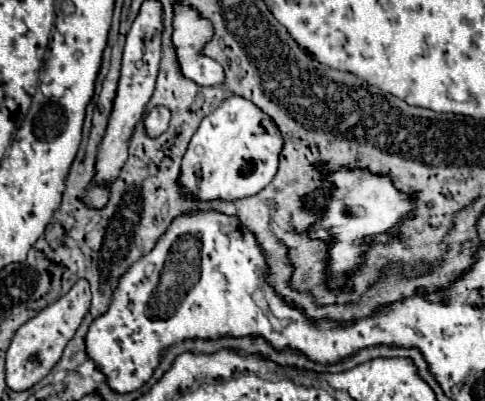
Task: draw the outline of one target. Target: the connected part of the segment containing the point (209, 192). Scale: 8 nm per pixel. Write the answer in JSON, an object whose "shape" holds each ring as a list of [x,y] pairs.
{"shape":[[[230,95],[228,99],[224,99],[224,103],[220,103],[216,111],[212,111],[202,119],[198,131],[194,133],[182,161],[182,173],[180,173],[180,183],[184,183],[182,191],[196,193],[200,199],[220,197],[230,201],[256,195],[274,179],[278,171],[278,159],[282,147],[284,147],[284,139],[278,127],[274,125],[274,121],[270,119],[270,115],[264,115],[264,111],[260,111],[252,101],[238,95]]]}

